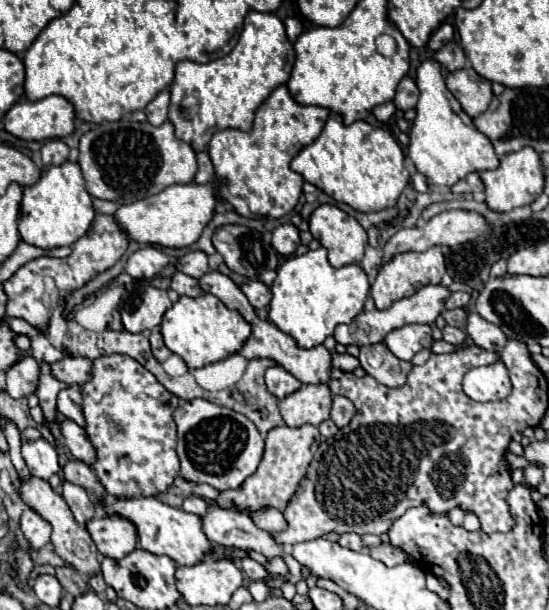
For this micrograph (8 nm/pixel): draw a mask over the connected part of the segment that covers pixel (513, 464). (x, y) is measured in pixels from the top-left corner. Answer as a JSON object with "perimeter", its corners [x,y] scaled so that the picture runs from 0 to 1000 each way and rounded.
{"perimeter":[[[927,738],[920,741],[918,752],[931,770],[967,764],[967,761],[954,749],[940,748]]]}

